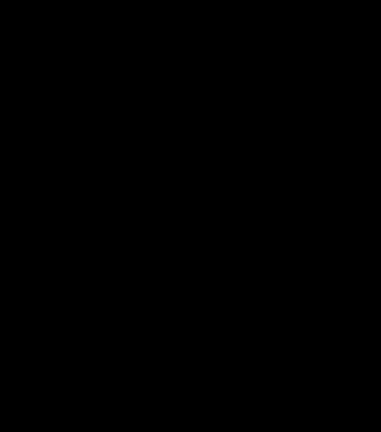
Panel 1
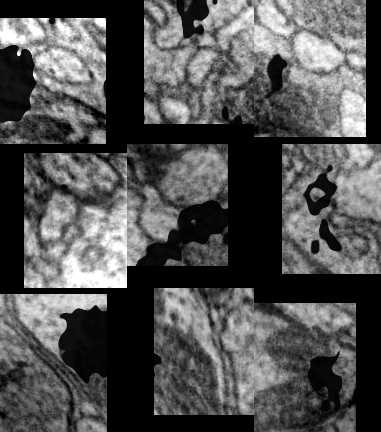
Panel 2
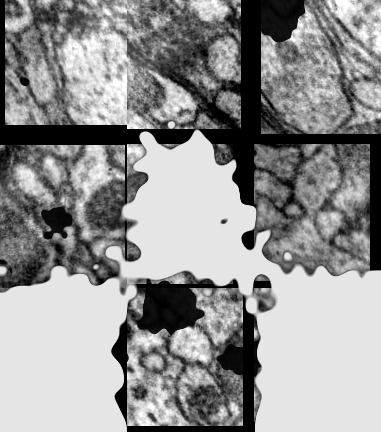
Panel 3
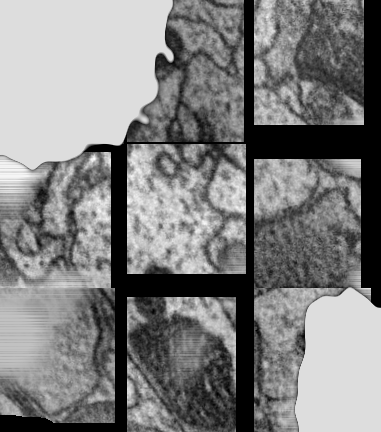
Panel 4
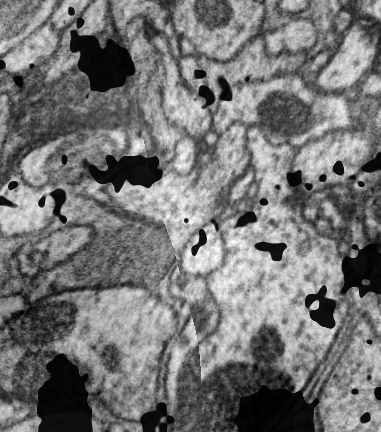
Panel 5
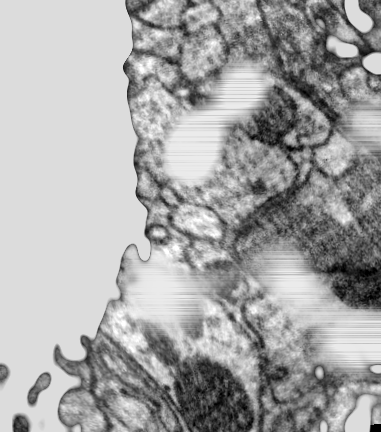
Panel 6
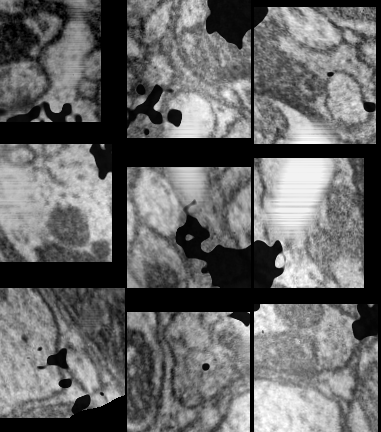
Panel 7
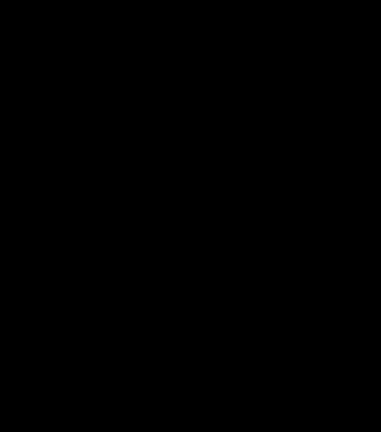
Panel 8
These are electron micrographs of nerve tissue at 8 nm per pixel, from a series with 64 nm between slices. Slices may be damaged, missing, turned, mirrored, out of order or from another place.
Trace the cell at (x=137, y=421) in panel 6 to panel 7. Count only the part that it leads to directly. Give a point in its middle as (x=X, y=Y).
(x=82, y=368)

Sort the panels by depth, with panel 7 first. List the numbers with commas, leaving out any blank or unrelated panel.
7, 2, 5, 4, 3, 6

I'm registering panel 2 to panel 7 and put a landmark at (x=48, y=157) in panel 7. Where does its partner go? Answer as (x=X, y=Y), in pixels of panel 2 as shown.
(x=122, y=249)

